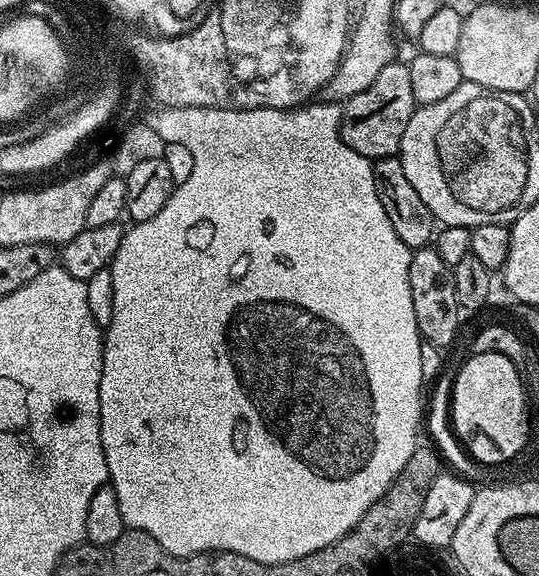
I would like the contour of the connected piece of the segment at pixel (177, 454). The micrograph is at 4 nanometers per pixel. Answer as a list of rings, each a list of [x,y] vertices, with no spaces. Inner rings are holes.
[[[309,102],[295,109],[256,108],[255,110],[235,110],[234,108],[217,107],[154,107],[145,124],[166,142],[187,146],[191,150],[193,165],[187,182],[176,185],[167,198],[167,206],[155,214],[155,218],[138,220],[125,228],[123,242],[119,242],[119,250],[111,265],[113,273],[113,309],[111,322],[103,332],[103,370],[99,378],[99,410],[101,411],[101,441],[103,454],[107,458],[109,471],[108,483],[115,490],[115,498],[119,498],[119,510],[123,514],[126,525],[138,532],[151,534],[155,542],[159,542],[165,550],[173,555],[193,553],[194,549],[223,547],[234,548],[240,552],[248,552],[261,560],[281,560],[285,557],[299,556],[309,549],[318,548],[328,540],[336,540],[345,536],[367,514],[367,510],[389,491],[389,487],[397,481],[397,476],[407,466],[411,454],[419,447],[417,431],[423,428],[423,381],[420,374],[421,331],[415,322],[415,302],[411,302],[411,282],[409,267],[413,252],[395,234],[395,226],[391,226],[391,218],[387,218],[387,210],[383,210],[381,195],[377,189],[377,173],[374,161],[363,154],[351,150],[341,137],[342,105],[337,102]]]

